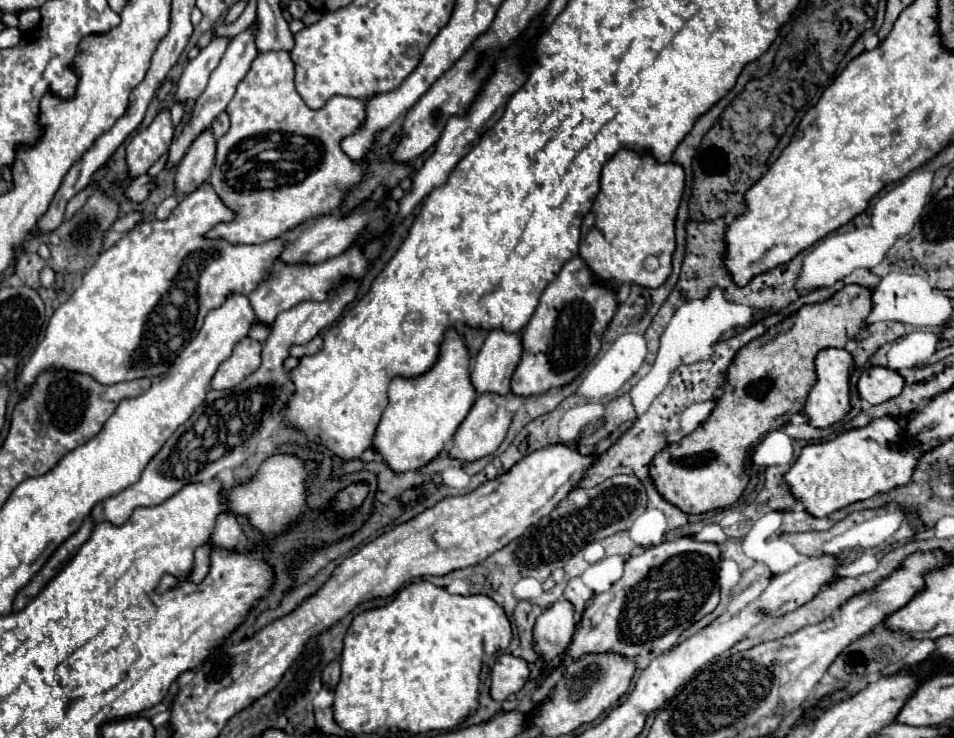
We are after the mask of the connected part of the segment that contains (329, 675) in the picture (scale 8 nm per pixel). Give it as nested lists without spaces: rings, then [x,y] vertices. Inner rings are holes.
[[[331,661],[325,671],[323,671],[323,685],[327,685],[329,689],[335,689],[341,677],[341,663],[339,661]]]

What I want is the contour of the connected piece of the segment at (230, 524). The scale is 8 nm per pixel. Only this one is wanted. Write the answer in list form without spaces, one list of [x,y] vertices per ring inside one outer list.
[[[221,513],[215,525],[215,531],[211,535],[211,541],[217,547],[233,549],[239,545],[239,535],[241,535],[241,525],[237,523],[237,519],[231,513]]]

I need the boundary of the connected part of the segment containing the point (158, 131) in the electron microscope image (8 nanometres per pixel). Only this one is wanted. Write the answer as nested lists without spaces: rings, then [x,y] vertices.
[[[161,111],[155,121],[137,133],[127,145],[127,165],[133,177],[143,175],[169,149],[173,139],[173,123],[169,111]]]

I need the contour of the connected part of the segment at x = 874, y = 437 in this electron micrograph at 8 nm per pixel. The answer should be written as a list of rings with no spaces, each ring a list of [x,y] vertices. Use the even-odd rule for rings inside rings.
[[[873,419],[863,429],[851,429],[831,441],[803,447],[799,459],[785,475],[785,481],[811,515],[825,517],[831,511],[909,483],[917,457],[911,453],[913,445],[903,443],[905,433],[899,427],[899,419]]]

